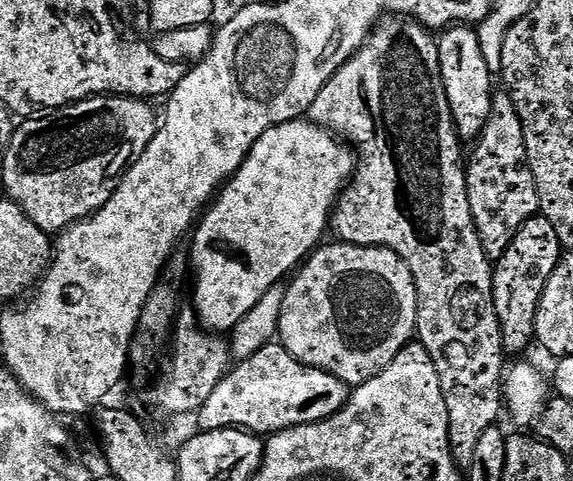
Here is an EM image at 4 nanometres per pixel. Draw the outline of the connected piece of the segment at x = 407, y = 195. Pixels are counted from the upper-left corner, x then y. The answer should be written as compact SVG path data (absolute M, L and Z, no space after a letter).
M388 17L383 21L376 24L376 30L369 35L368 40L364 42L364 46L359 51L354 52L350 57L350 61L346 61L338 70L334 73L334 77L330 77L330 81L326 81L326 85L318 93L318 97L314 97L314 101L308 106L306 112L307 118L311 122L317 123L319 127L323 127L325 131L332 132L333 135L339 137L345 144L351 145L354 148L355 154L358 156L358 166L355 168L354 174L350 182L343 188L342 194L339 199L336 200L335 208L332 212L332 218L330 220L330 231L339 242L349 243L350 245L358 245L359 247L385 247L390 249L394 253L398 253L398 257L402 257L402 261L406 261L406 265L410 269L410 273L414 277L414 285L416 286L416 334L415 338L424 346L425 349L430 353L430 357L434 361L434 365L438 369L438 377L440 378L440 384L442 385L442 397L446 397L446 413L450 413L450 445L452 446L452 455L456 459L457 464L466 465L472 460L472 454L474 448L478 446L478 441L482 437L482 433L486 433L486 429L497 426L498 420L496 418L500 415L500 407L502 411L502 376L506 371L506 364L504 365L504 359L506 359L506 352L503 347L502 329L499 325L498 313L495 312L494 297L492 296L492 274L493 264L490 262L487 253L484 251L482 241L478 237L478 229L474 225L474 217L470 213L470 201L468 200L468 177L466 174L465 164L460 163L460 146L462 146L462 140L456 133L456 123L452 119L450 113L450 101L446 101L446 89L444 88L444 82L442 81L442 65L440 64L440 45L437 36L433 34L429 28L423 27L420 23L417 23L415 19L407 17Z

